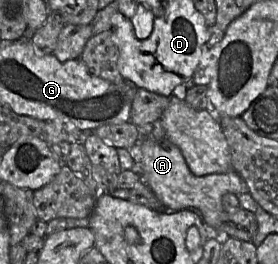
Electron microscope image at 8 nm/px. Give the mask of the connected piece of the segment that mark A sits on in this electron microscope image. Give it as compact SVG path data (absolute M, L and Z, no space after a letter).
M140 137L141 150L140 177L159 199L164 210L179 211L192 209L197 211L203 222L214 231L218 231L219 217L224 211L222 197L226 193L248 193L243 178L233 169L226 173L195 176L191 173L181 150L168 140L155 141L152 137Z

